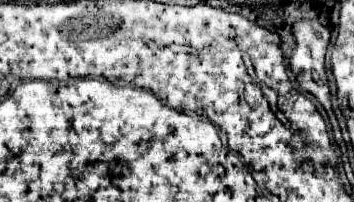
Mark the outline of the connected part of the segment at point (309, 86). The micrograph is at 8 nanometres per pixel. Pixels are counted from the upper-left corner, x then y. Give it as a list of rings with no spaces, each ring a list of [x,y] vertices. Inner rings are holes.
[[[297,20],[295,26],[293,26],[293,36],[297,40],[297,48],[293,50],[293,56],[291,56],[291,70],[297,76],[297,82],[301,84],[301,88],[317,98],[317,94],[325,92],[323,88],[329,90],[327,78],[325,78],[327,76],[327,72],[325,72],[325,52],[327,52],[327,44],[329,44],[329,38],[331,38],[331,30],[317,20]]]

